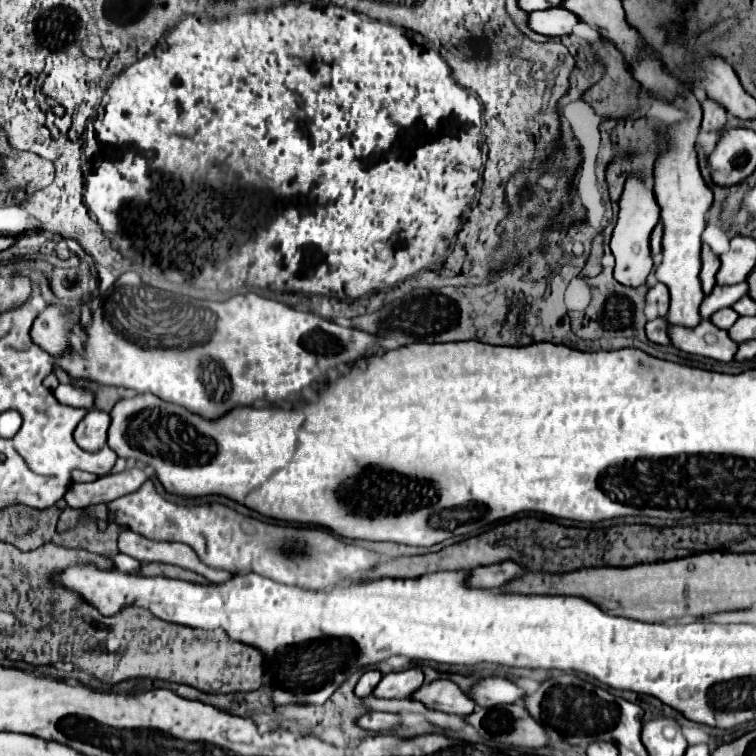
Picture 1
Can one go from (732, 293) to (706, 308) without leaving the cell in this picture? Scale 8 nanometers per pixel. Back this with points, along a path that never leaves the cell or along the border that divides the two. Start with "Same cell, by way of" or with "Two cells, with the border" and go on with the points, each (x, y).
Same cell, by way of (719, 302)

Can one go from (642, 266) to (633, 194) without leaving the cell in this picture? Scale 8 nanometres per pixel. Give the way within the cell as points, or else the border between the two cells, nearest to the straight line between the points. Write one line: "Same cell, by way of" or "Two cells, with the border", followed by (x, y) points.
Same cell, by way of (628, 255)

